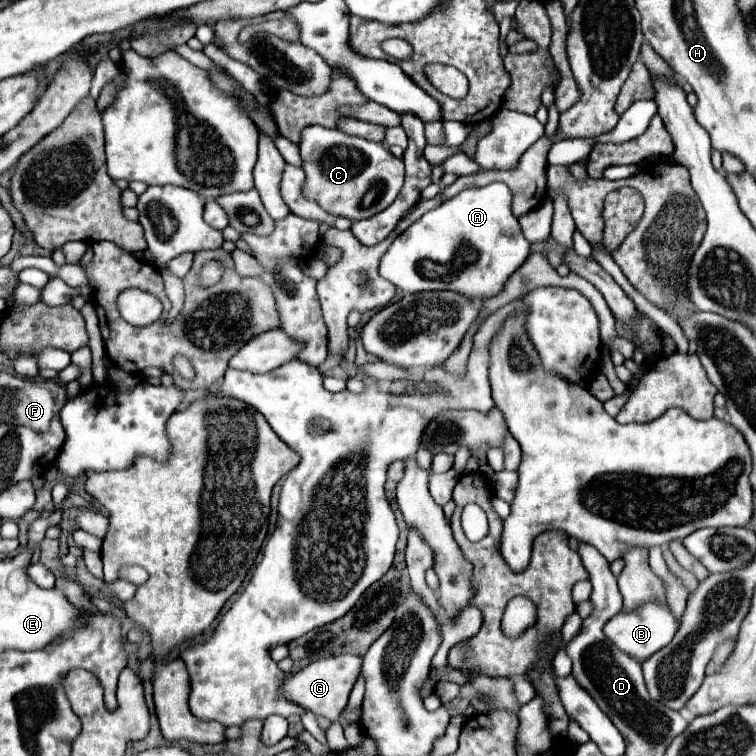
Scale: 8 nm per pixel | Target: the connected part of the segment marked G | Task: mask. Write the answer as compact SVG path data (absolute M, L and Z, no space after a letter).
M335 655L335 657L313 661L299 673L287 677L287 681L283 683L283 695L319 717L337 721L339 713L347 705L349 693L357 677L361 675L361 665L363 665L363 657L357 657L357 655Z

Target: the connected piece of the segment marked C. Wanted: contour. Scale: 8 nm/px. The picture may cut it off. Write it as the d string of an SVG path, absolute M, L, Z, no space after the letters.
M311 125L301 133L299 151L305 171L303 195L335 217L347 217L351 221L373 217L389 207L403 187L403 161L391 155L383 143L351 137L339 129Z

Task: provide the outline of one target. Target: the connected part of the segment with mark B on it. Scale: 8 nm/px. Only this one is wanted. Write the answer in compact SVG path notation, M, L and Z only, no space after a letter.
M643 605L643 609L637 609L635 613L617 613L603 627L605 635L613 641L613 645L617 645L617 649L621 649L623 653L627 653L629 657L633 657L641 663L645 659L649 659L653 653L657 653L659 649L663 649L665 645L669 645L673 635L677 633L677 629L679 629L679 625L667 605Z

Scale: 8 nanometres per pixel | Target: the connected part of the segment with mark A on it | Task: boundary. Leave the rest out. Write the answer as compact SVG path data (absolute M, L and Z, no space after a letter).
M491 183L479 189L461 191L407 227L381 259L381 275L405 293L455 291L473 303L495 297L507 279L529 255L529 241L523 237L509 207L509 187Z

